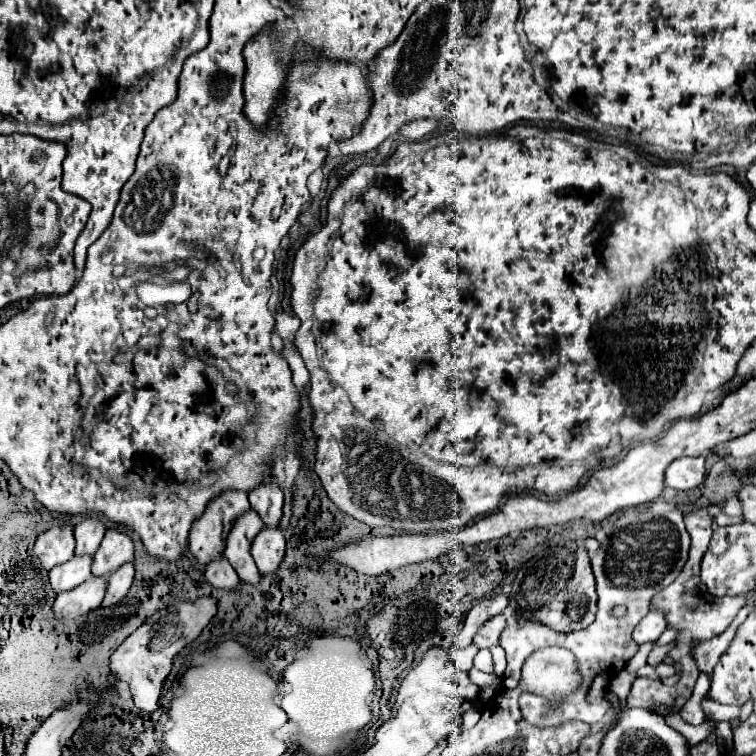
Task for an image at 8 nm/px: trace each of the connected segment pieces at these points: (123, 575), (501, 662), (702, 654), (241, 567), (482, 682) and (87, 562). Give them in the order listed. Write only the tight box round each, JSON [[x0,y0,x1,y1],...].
[[103,563,135,607],[489,645,505,677],[693,607,753,675],[225,509,263,583],[469,667,501,688],[49,555,93,593]]

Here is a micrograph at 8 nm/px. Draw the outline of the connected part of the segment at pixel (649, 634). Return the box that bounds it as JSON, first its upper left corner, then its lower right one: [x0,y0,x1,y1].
[633,609,667,645]

